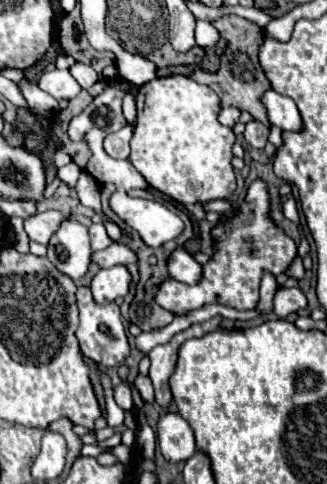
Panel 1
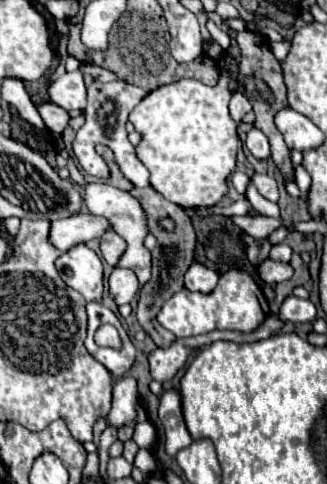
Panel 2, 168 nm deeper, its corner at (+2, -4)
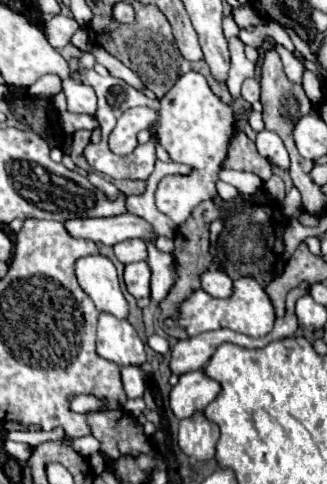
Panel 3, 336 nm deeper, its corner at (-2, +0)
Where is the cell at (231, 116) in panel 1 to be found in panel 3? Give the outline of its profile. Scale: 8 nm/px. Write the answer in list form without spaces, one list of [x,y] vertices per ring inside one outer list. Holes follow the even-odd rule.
[[[246,78],[242,84],[242,98],[248,102],[256,102],[260,98],[260,82],[256,78]]]

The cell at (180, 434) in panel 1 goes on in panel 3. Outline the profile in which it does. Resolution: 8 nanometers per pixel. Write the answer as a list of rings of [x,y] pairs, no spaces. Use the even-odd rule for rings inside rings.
[[[204,370],[180,376],[180,382],[170,392],[170,406],[178,418],[202,412],[220,392],[220,384],[204,374]]]

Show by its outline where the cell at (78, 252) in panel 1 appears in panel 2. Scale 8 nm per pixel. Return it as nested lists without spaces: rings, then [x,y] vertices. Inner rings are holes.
[[[76,244],[56,258],[60,278],[86,300],[102,298],[102,262],[86,244]]]

